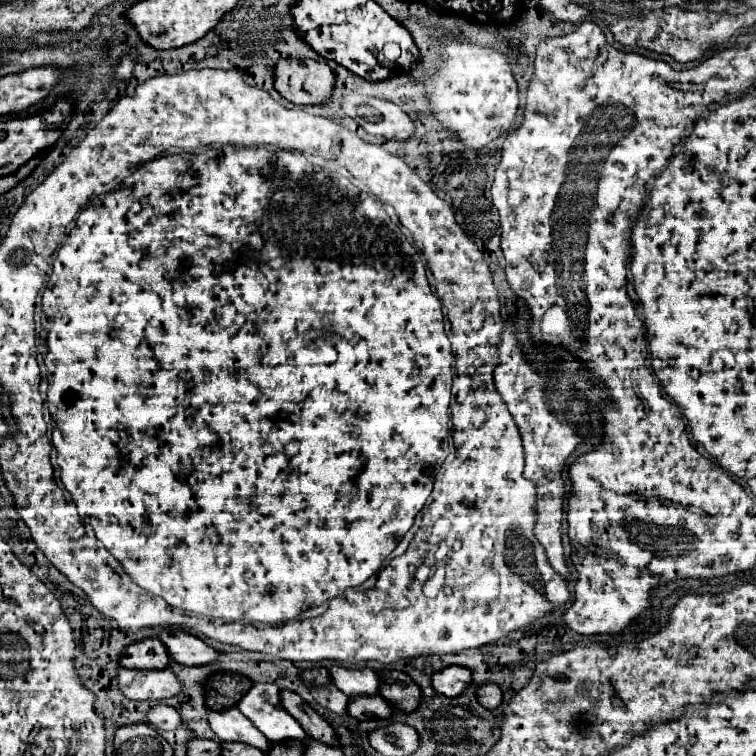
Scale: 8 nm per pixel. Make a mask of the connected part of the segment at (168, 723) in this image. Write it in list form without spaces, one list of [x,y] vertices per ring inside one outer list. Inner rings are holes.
[[[159,704],[153,710],[149,710],[147,720],[155,728],[161,728],[161,730],[175,730],[175,728],[179,728],[183,724],[181,714],[173,706],[165,706],[165,704]]]

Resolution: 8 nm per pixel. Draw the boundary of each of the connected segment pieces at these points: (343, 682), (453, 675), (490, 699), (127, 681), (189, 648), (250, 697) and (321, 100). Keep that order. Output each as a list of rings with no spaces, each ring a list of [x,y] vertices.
[[[333,666],[329,668],[333,684],[347,694],[349,698],[355,696],[375,696],[381,684],[381,676],[371,668],[343,668]]]
[[[447,666],[445,670],[433,676],[433,688],[447,698],[455,698],[463,694],[463,690],[471,684],[471,680],[473,680],[473,672],[469,668]]]
[[[483,684],[477,690],[477,698],[481,702],[481,706],[485,706],[487,710],[497,710],[503,702],[503,694],[499,690],[497,684]]]
[[[119,670],[119,686],[131,700],[165,700],[183,692],[171,670]]]
[[[159,632],[159,640],[167,646],[171,658],[183,666],[207,666],[223,656],[201,638],[187,632]]]
[[[255,684],[239,702],[239,710],[271,740],[305,740],[301,724],[283,708],[281,690],[275,684]]]
[[[279,60],[275,66],[275,90],[293,104],[325,104],[335,82],[337,76],[325,60]]]

